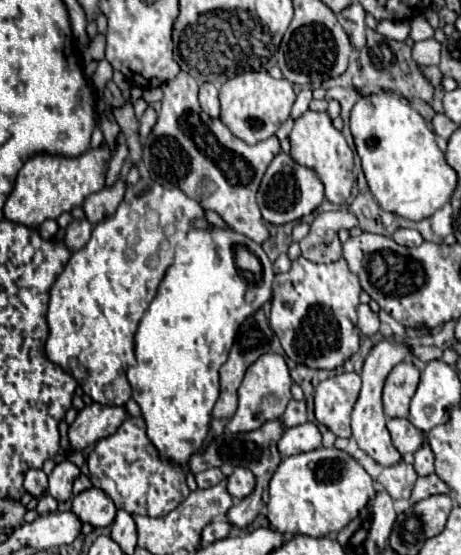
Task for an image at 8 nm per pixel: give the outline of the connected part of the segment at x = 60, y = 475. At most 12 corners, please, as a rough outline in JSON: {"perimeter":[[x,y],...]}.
{"perimeter":[[62,461],[50,475],[48,493],[64,503],[80,469]]}

